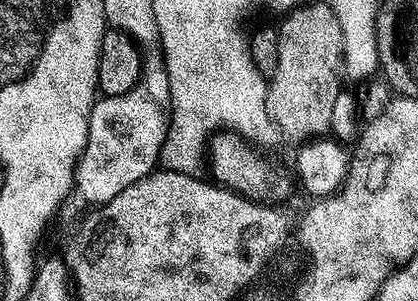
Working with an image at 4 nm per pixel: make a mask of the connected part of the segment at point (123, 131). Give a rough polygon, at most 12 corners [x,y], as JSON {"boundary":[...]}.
{"boundary":[[168,72],[97,99],[74,186],[90,204],[155,169]]}

